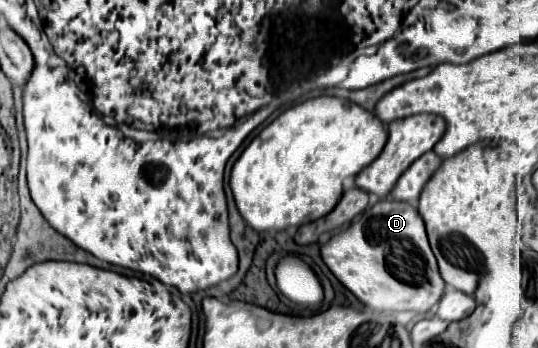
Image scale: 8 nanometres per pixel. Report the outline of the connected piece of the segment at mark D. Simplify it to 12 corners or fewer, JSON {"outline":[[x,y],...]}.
{"outline":[[381,200],[321,246],[379,312],[425,314],[445,282],[423,220]]}

